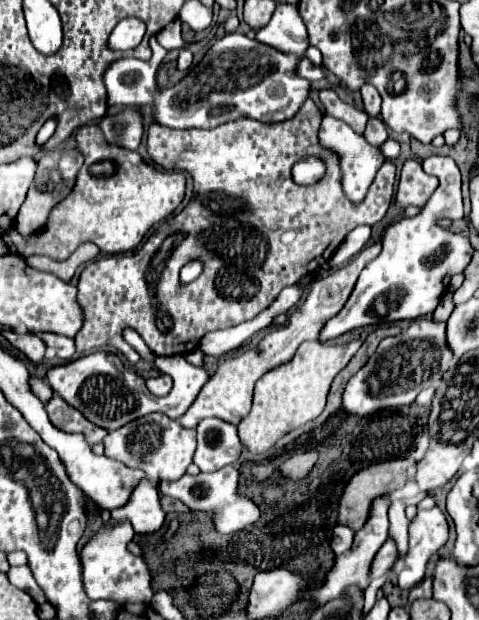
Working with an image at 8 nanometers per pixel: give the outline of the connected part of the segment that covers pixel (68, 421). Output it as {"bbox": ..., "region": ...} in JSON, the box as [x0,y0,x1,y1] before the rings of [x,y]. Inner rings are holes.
{"bbox":[46,395,108,445],"region":[[[54,395],[46,403],[46,411],[48,411],[50,421],[56,427],[60,427],[62,431],[70,431],[70,433],[84,433],[88,443],[92,445],[100,443],[108,435],[108,431],[102,431],[102,427],[94,427],[94,423],[90,423],[80,411],[64,403],[64,399],[60,399],[58,395]]]}

